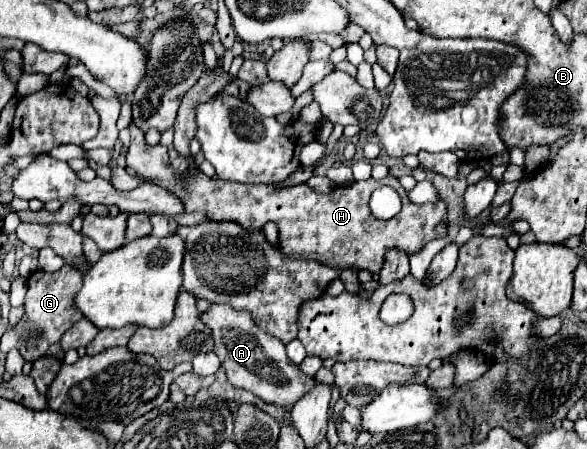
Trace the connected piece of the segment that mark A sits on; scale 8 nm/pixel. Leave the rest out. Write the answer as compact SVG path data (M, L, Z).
M211 304L209 310L199 314L199 320L209 326L211 336L215 340L213 352L219 356L221 366L227 372L227 380L235 388L243 388L259 396L261 400L275 404L279 408L291 408L311 386L315 386L315 378L305 376L299 366L295 366L285 352L285 344L279 338L265 334L255 326L251 314L233 310L227 304Z

